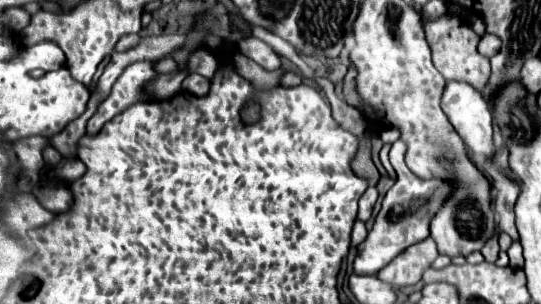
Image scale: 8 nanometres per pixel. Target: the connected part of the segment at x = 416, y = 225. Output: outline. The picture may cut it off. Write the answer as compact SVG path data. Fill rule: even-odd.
M396 140L390 150L390 164L396 170L396 184L388 190L382 210L374 220L372 230L368 232L368 238L358 246L358 258L354 260L354 272L356 274L376 274L380 268L384 268L392 258L396 258L400 252L404 252L408 246L422 242L430 236L430 220L434 214L442 208L446 198L452 192L452 184L440 178L418 178L404 162L406 144L402 140Z

